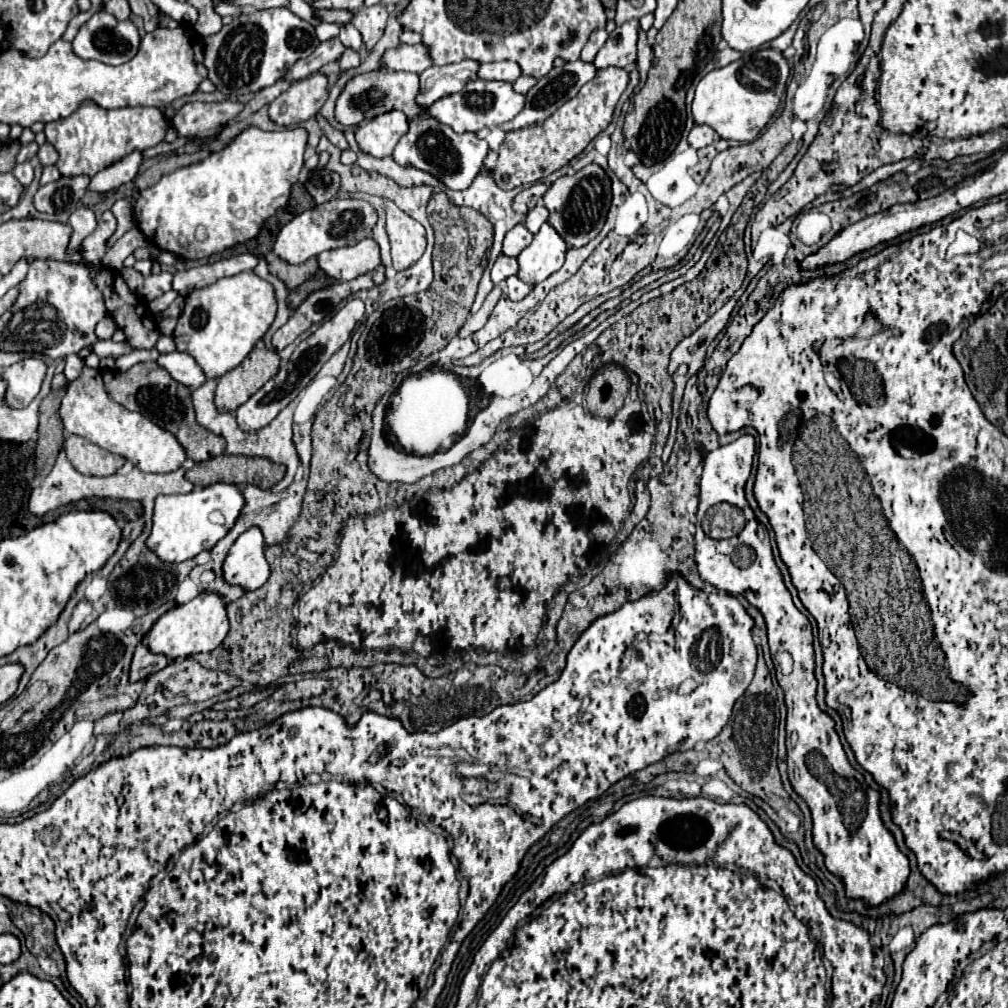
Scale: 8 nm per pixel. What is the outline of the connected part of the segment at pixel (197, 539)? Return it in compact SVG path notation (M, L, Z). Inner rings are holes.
M215 483L209 487L195 489L185 495L161 495L155 499L153 527L145 545L161 557L161 561L181 563L193 559L205 549L211 549L225 533L235 525L245 499L239 487L229 483Z

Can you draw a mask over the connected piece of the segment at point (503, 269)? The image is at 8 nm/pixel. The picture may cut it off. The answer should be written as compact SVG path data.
M499 255L493 269L491 269L491 281L493 283L501 283L507 277L517 275L517 259L515 257L507 257L507 255Z

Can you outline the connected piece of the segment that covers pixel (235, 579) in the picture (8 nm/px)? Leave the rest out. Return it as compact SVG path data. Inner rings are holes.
M249 527L237 537L223 563L223 575L227 583L239 585L247 591L259 589L269 579L271 569L265 559L265 541L261 529Z

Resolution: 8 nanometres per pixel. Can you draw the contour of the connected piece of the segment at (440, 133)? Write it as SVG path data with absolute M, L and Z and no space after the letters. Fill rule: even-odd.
M415 117L409 123L409 133L401 137L393 151L393 159L399 165L411 165L437 177L447 189L467 189L473 179L481 173L483 159L487 157L489 145L475 133L455 133L431 117Z

